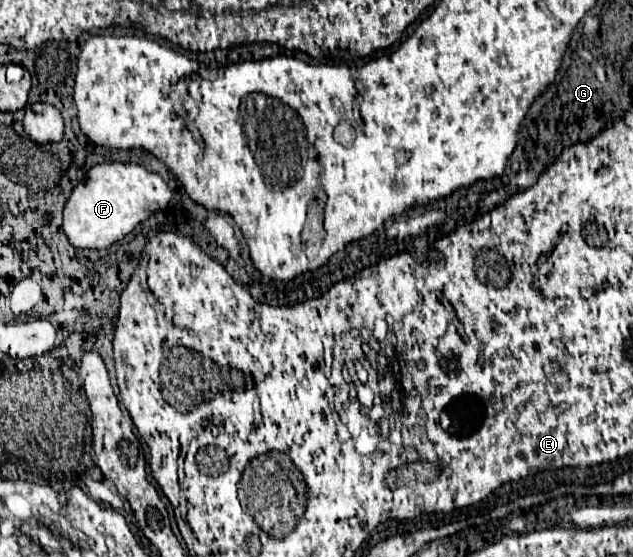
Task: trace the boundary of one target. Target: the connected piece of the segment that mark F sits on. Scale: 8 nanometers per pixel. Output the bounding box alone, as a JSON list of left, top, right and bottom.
[63,163,171,249]

